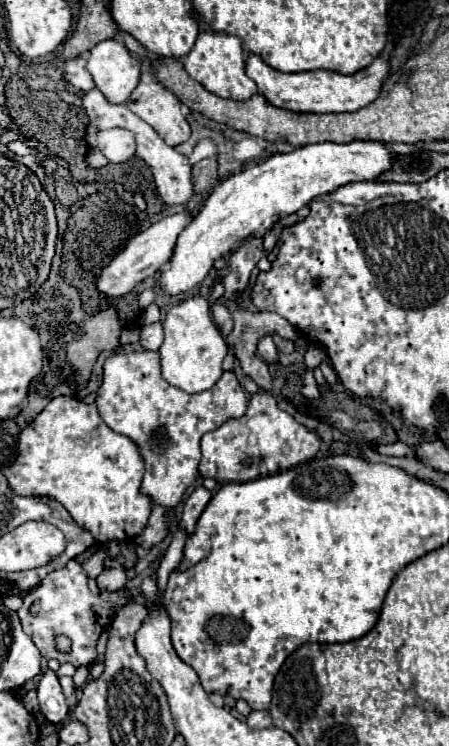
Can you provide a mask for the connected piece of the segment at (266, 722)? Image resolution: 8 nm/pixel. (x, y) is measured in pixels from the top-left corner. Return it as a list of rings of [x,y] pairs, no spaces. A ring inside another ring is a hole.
[[[251,711],[247,717],[247,725],[249,727],[271,727],[271,715],[267,711]]]

